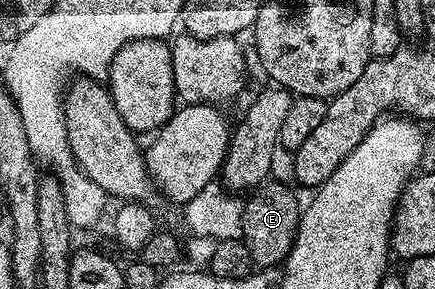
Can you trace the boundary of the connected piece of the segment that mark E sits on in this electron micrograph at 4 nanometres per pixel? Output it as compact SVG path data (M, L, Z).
M276 178L257 185L248 193L247 199L241 209L240 239L245 241L250 261L258 269L275 268L293 248L293 239L297 236L297 227L301 221L302 205L297 205L296 194Z

